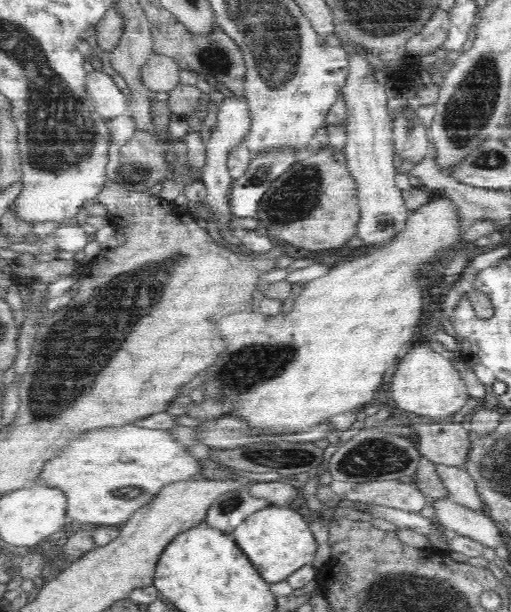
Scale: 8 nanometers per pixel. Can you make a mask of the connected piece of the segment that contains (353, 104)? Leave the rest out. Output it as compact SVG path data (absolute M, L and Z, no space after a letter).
M349 54L349 76L342 88L342 93L347 101L347 124L345 130L347 133L346 146L344 152L347 160L347 168L351 177L356 181L358 187L358 205L360 208L360 217L356 226L356 235L367 244L365 248L379 246L398 235L404 229L407 217L410 215L410 210L405 205L402 198L402 191L394 178L396 176L395 167L393 166L393 158L396 155L394 144L394 120L391 119L387 110L387 92L385 85L377 83L375 77L375 69L365 59L364 55Z

